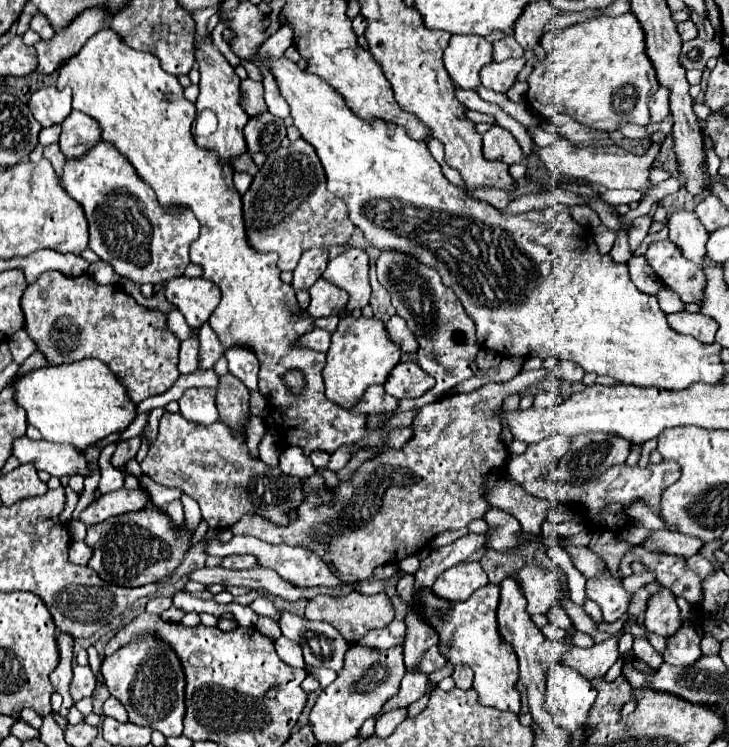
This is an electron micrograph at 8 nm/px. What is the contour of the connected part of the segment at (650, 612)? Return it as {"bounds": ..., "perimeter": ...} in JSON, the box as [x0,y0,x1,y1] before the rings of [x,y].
{"bounds":[644,587,682,637],"perimeter":[[[660,587],[648,599],[644,627],[656,635],[668,637],[668,635],[674,635],[680,629],[680,625],[682,623],[680,623],[680,611],[676,605],[676,597],[672,597],[668,589]]]}

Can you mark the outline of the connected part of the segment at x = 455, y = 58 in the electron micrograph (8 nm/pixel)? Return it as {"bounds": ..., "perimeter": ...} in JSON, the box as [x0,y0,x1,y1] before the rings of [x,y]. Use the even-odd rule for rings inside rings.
{"bounds":[444,35,492,91],"perimeter":[[[452,35],[450,43],[444,51],[444,67],[450,75],[450,79],[454,81],[454,85],[460,89],[476,91],[482,85],[478,73],[490,61],[492,61],[492,43],[488,43],[484,37],[476,37],[476,35]]]}

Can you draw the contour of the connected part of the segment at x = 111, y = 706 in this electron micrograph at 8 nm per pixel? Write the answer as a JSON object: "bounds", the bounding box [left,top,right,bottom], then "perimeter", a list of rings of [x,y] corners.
{"bounds":[104,697,128,723],"perimeter":[[[108,697],[108,699],[106,699],[106,703],[104,703],[104,715],[114,717],[116,721],[122,721],[122,723],[128,721],[126,709],[116,701],[116,697]]]}

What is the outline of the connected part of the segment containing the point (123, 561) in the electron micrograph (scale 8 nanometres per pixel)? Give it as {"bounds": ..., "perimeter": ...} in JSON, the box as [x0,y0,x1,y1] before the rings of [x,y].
{"bounds":[86,507,192,587],"perimeter":[[[146,507],[140,511],[116,515],[108,521],[88,527],[86,545],[94,553],[88,565],[108,583],[122,587],[142,587],[172,575],[188,553],[190,541],[192,531],[188,531],[186,525],[180,525],[176,529],[164,511],[156,507]]]}

